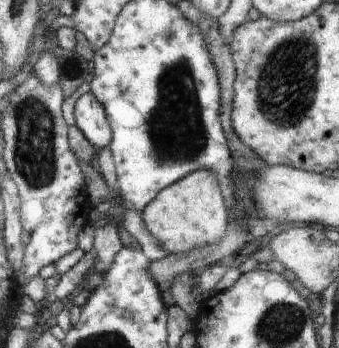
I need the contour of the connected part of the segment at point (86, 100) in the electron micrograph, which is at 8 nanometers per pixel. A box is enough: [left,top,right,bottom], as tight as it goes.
[76,90,114,149]

